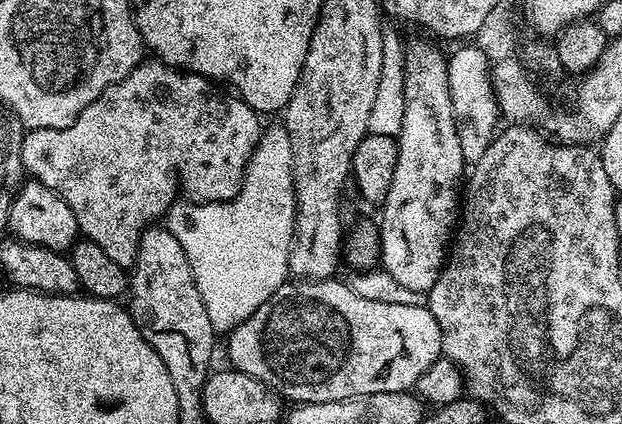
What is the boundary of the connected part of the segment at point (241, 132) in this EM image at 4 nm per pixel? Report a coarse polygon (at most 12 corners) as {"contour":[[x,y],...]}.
{"contour":[[141,63],[24,170],[126,270],[175,204],[238,195],[260,114]]}

